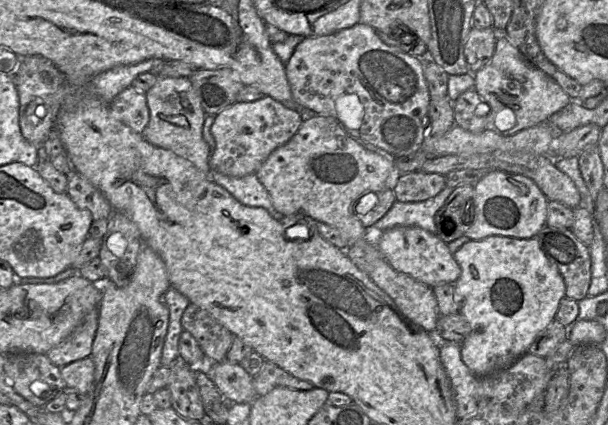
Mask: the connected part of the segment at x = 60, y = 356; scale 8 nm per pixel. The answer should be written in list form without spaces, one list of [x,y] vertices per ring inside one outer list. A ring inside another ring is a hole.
[[[94,308],[79,326],[64,341],[48,351],[46,356],[59,368],[76,360],[90,357],[98,323],[99,310]]]

